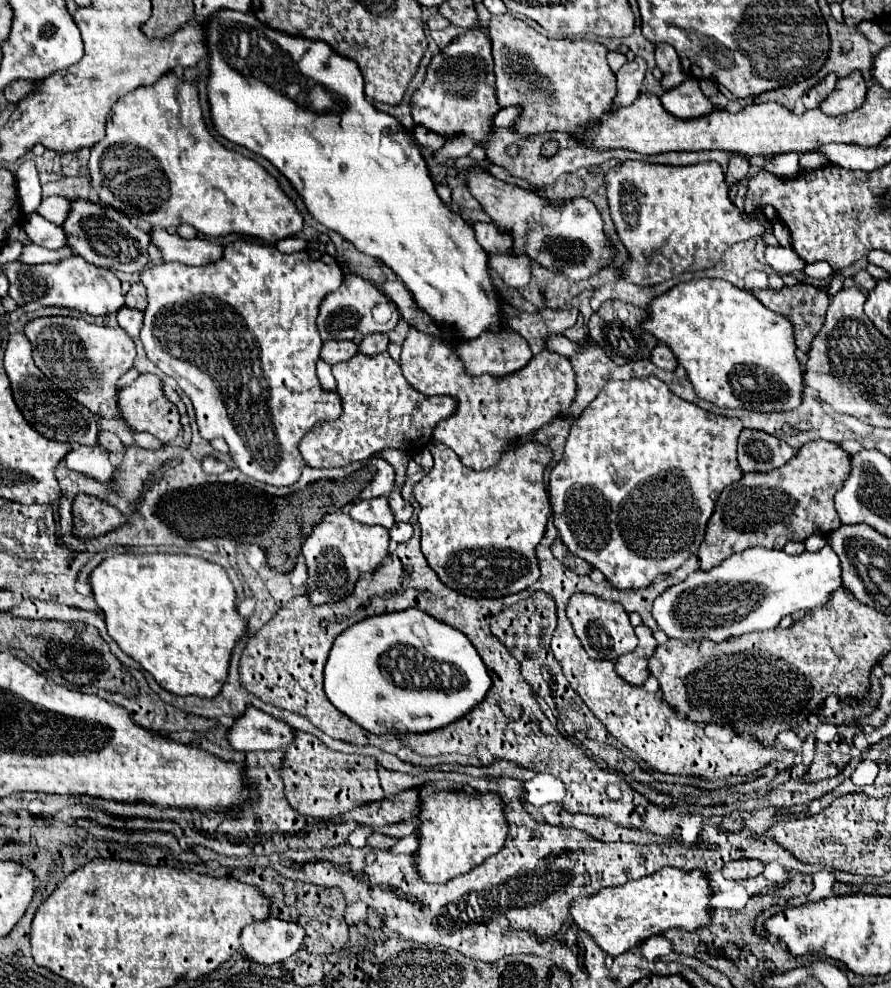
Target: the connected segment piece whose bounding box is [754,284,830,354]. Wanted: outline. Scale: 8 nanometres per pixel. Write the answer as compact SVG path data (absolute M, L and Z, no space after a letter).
M796 284L792 288L782 288L778 292L774 290L754 290L754 296L770 310L774 310L776 314L788 318L794 326L794 340L796 340L796 348L800 352L808 352L810 348L810 342L812 338L818 334L818 330L822 328L822 322L824 322L824 316L826 316L826 308L830 304L830 298L826 296L826 290L820 290L816 286L810 286L810 284Z

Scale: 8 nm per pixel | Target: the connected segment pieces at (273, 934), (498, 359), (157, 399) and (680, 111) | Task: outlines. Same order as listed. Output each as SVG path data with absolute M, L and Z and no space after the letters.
M270 916L242 930L242 952L258 964L284 962L302 946L304 934L300 924Z
M502 326L502 330L498 330L498 332L486 330L482 336L474 338L474 340L466 340L464 344L458 344L458 356L462 358L466 372L470 376L480 376L480 374L506 376L506 374L512 374L512 372L520 370L522 366L526 366L526 362L532 358L532 352L528 348L528 342L522 336L518 336L514 330Z
M140 374L130 386L124 386L118 394L118 404L124 416L124 422L136 432L150 432L162 444L170 444L180 432L180 414L178 408L166 398L164 384L156 374Z
M690 78L684 82L684 86L676 86L674 90L668 90L660 96L660 102L668 114L674 118L700 118L702 114L712 114L714 110L720 110L714 106L698 86L698 80Z

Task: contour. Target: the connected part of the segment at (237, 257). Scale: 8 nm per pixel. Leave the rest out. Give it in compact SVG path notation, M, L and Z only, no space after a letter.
M238 240L238 242L232 242L232 244L224 246L222 258L218 262L212 262L212 264L206 264L206 266L186 266L186 264L180 264L180 262L156 264L156 266L146 268L140 274L140 282L148 290L148 306L144 310L144 326L142 326L142 332L140 332L140 340L144 344L144 350L146 350L148 358L164 374L172 376L178 382L178 386L182 388L182 392L192 400L200 436L206 438L206 440L224 438L230 446L230 456L234 458L236 466L246 476L250 476L254 480L260 480L264 484L272 484L272 486L290 486L290 484L294 484L300 478L300 472L304 468L304 460L298 452L298 442L302 440L306 430L310 430L318 422L334 422L342 416L342 398L340 398L340 394L336 390L334 392L322 390L322 386L318 382L318 376L316 376L316 362L318 362L318 356L320 356L322 340L320 340L320 334L314 326L314 318L318 316L318 306L320 306L322 298L342 284L342 270L340 270L340 264L336 262L336 258L328 256L326 252L322 254L318 250L312 250L312 248L296 252L296 254L282 254L274 246L266 246L266 244L260 244L260 242L248 242L248 240Z

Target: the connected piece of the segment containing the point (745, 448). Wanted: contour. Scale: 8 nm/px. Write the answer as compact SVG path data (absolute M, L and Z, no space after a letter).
M744 428L738 438L738 464L744 472L768 472L786 464L796 450L784 440L762 432Z

